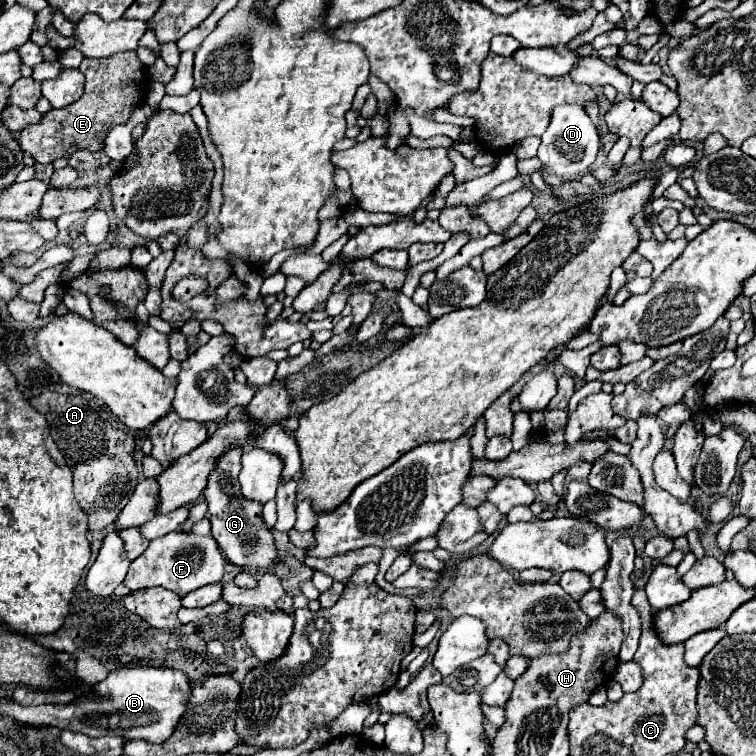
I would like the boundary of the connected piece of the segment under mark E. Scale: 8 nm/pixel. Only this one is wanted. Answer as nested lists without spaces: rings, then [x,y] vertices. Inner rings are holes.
[[[124,51],[110,59],[86,57],[80,63],[80,71],[86,75],[86,93],[76,103],[64,109],[50,109],[38,123],[26,125],[20,133],[16,133],[16,141],[22,151],[34,155],[34,159],[42,165],[48,165],[58,157],[68,157],[82,147],[98,151],[108,129],[128,121],[128,115],[142,97],[142,87],[138,85],[146,79],[146,67],[138,61],[136,51]]]

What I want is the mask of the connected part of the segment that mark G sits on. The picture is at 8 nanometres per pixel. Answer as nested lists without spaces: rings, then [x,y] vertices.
[[[230,447],[224,451],[224,455],[218,457],[218,463],[214,465],[214,471],[208,477],[208,485],[204,489],[204,497],[208,503],[208,517],[212,521],[212,537],[218,541],[218,545],[224,551],[224,557],[234,565],[256,565],[266,567],[278,559],[274,537],[270,529],[264,527],[260,511],[262,503],[248,501],[240,493],[238,485],[238,473],[240,473],[240,457],[242,447]]]

